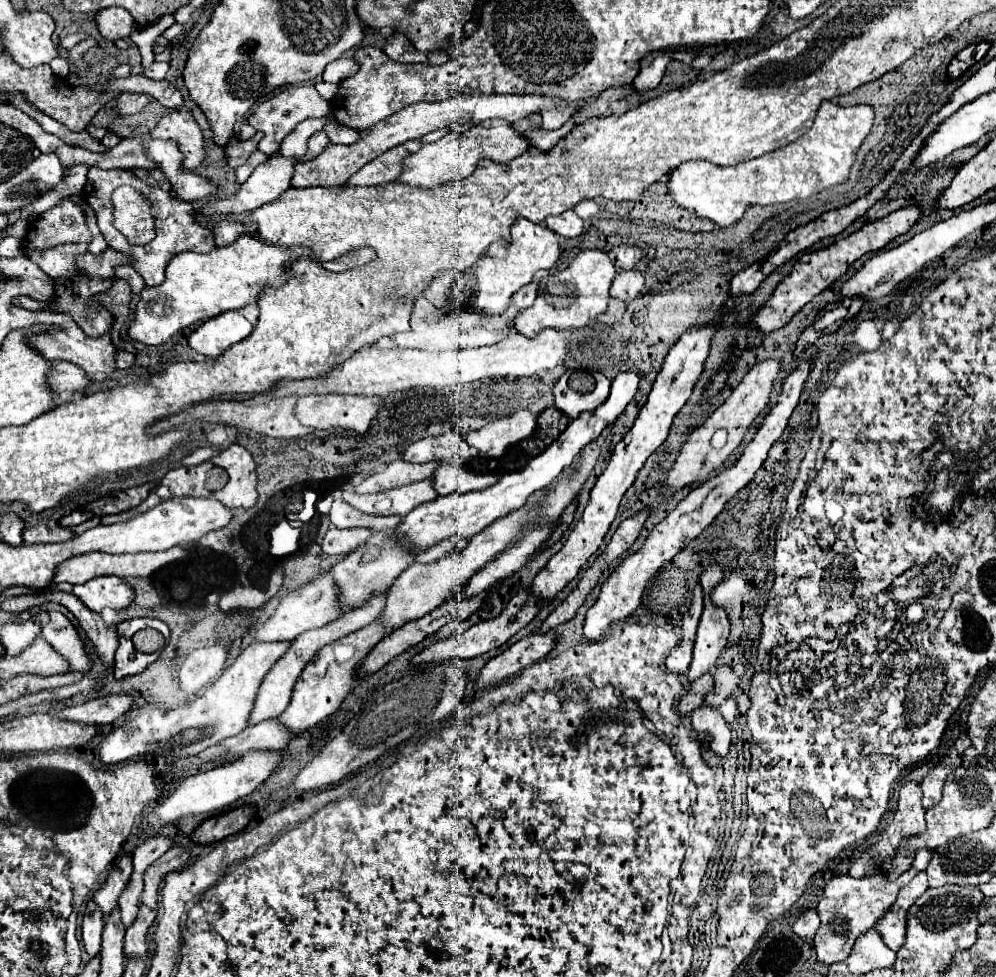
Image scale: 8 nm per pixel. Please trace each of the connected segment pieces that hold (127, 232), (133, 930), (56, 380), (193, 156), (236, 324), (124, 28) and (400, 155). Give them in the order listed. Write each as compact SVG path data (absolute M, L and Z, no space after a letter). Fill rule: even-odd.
M119 187L113 193L115 227L131 245L147 245L155 237L155 219L151 219L151 203L133 187Z
M141 905L141 911L135 919L135 923L127 929L125 935L125 957L127 959L147 959L147 933L153 925L155 911Z
M55 361L53 373L49 375L49 385L53 387L55 393L85 391L91 387L91 383L93 381L79 365L69 363L69 361Z
M173 111L173 113L161 117L159 125L151 131L151 135L177 141L183 151L183 157L185 157L183 165L189 171L203 165L203 161L205 161L203 135L189 111Z
M227 311L227 317L211 319L201 323L189 337L189 347L207 359L215 359L225 353L231 345L249 337L253 323L247 321L239 311Z
M107 7L107 9L101 9L95 17L97 25L99 25L99 31L103 37L115 41L115 39L125 39L129 37L135 29L137 29L137 23L135 19L131 19L131 13L123 7Z
M405 141L395 149L375 157L371 163L363 165L363 169L357 171L347 181L347 185L383 185L395 181L403 171L403 159L415 151L417 151L417 141Z

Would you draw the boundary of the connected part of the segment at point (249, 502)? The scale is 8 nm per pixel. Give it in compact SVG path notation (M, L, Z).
M241 445L227 447L217 457L213 457L211 465L219 465L229 473L229 483L221 491L213 493L215 499L219 499L223 505L231 509L237 507L249 509L255 505L259 497L255 461L245 447Z

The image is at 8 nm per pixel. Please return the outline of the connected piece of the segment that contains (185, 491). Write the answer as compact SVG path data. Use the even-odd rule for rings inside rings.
M201 463L197 467L179 467L169 471L163 477L163 485L169 487L171 495L205 495L211 497L211 493L205 487L205 473L207 463Z

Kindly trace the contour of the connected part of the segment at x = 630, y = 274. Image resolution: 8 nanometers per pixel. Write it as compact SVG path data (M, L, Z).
M637 269L619 271L617 277L613 279L611 295L617 299L623 299L623 301L631 301L635 295L641 293L643 285L645 285L645 277L641 271L637 271Z

